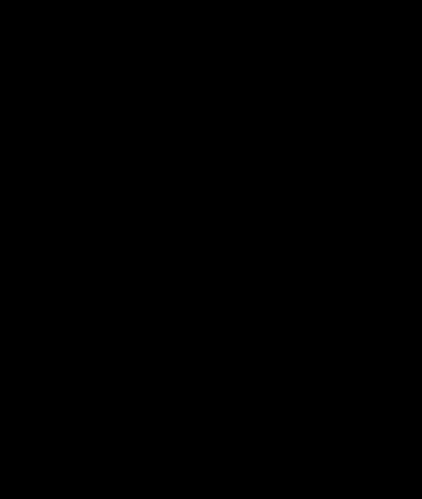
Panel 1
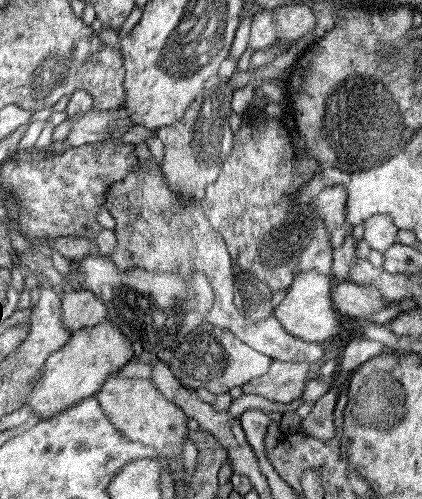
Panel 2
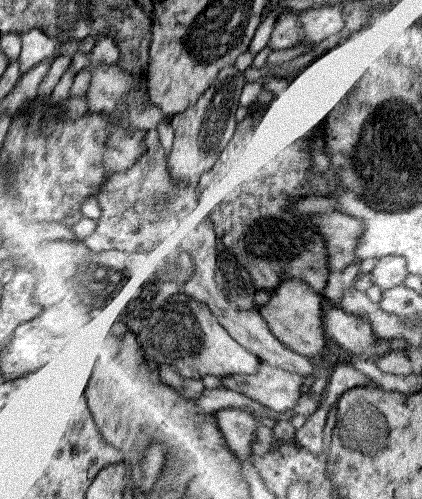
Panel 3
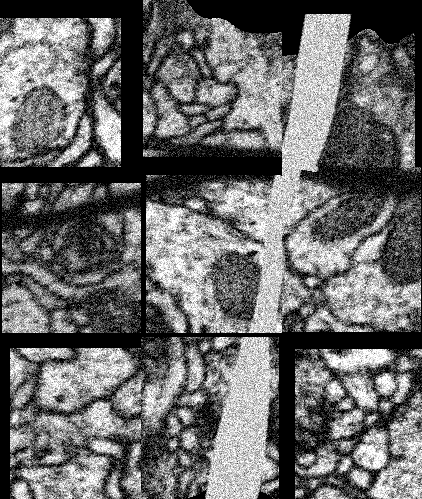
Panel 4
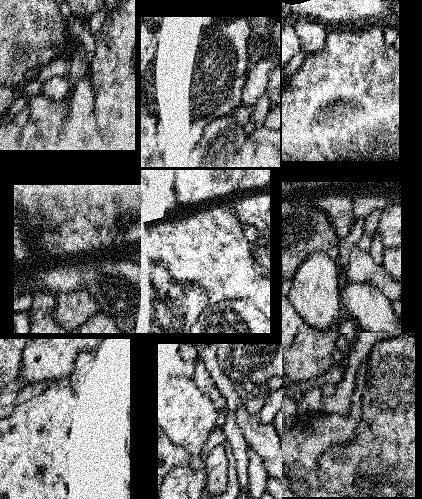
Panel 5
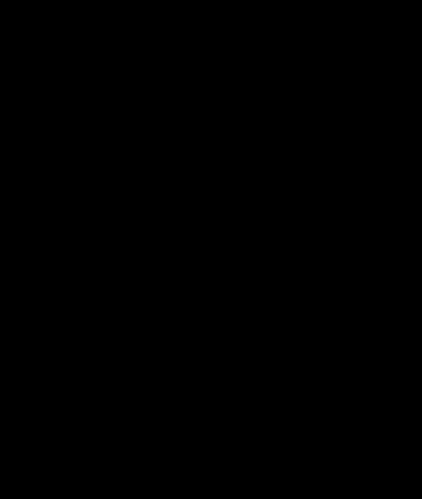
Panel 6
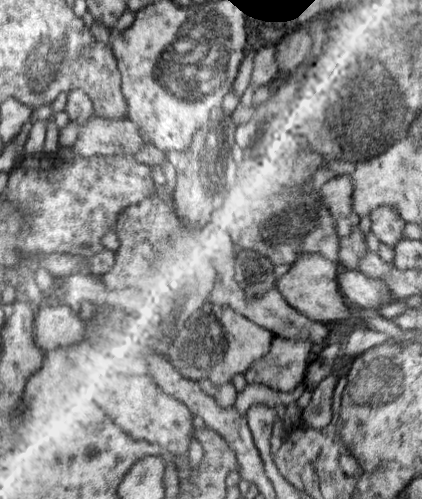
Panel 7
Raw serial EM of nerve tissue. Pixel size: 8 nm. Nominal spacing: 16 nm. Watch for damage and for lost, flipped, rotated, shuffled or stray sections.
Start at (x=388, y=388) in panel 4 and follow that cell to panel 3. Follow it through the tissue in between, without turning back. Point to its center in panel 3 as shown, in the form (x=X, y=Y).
(x=104, y=54)

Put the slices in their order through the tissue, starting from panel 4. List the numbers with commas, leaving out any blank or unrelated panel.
4, 5, 3, 2, 7

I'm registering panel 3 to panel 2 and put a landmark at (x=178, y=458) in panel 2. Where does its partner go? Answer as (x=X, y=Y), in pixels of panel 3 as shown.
(x=141, y=465)

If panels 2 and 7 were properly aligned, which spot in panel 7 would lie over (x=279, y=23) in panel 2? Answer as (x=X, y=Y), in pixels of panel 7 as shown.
(x=281, y=54)

